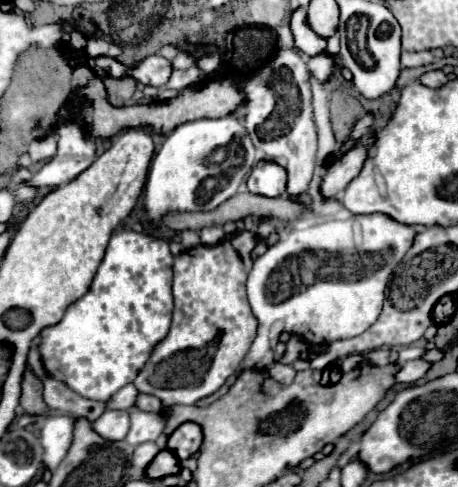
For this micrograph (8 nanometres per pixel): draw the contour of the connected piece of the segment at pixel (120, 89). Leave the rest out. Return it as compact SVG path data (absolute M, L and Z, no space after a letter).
M106 77L104 79L104 87L108 91L108 101L118 107L118 105L126 105L132 99L136 81L134 79L112 79L112 77Z

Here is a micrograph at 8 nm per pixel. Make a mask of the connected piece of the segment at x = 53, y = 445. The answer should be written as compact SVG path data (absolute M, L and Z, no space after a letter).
M56 413L48 415L42 423L42 433L40 433L40 443L44 447L44 465L54 471L58 463L66 457L70 445L72 445L72 435L74 435L74 425L76 425L74 415L66 413Z

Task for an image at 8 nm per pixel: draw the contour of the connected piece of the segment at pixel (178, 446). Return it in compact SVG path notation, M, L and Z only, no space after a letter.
M182 423L170 437L168 437L168 449L178 459L188 459L200 449L202 443L202 429L196 423Z

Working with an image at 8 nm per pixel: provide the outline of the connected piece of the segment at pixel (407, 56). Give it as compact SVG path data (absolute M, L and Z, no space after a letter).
M402 51L402 67L422 67L422 65L430 65L432 61L434 55L430 51L420 51L420 53Z

